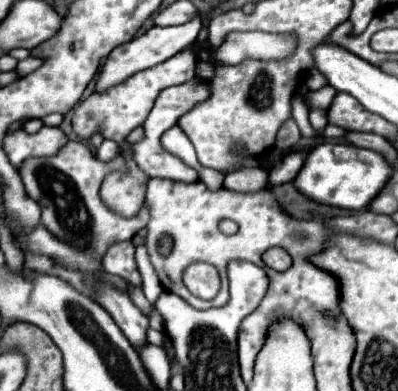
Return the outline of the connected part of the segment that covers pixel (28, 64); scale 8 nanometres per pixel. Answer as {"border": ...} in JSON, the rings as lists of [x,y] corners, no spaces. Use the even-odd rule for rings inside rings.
{"border":[[[28,56],[26,60],[22,60],[22,62],[18,62],[18,68],[16,68],[16,74],[22,78],[22,76],[26,76],[26,74],[30,74],[30,72],[34,72],[38,66],[42,64],[42,60],[40,58],[34,58],[34,56]]]}

